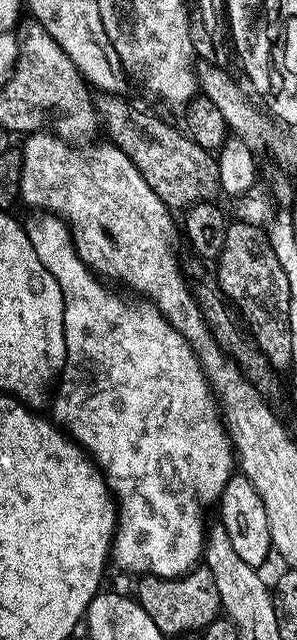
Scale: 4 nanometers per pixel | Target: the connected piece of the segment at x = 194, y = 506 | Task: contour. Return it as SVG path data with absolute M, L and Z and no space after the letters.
M36 213L33 216L33 219L26 223L30 245L34 245L34 253L38 253L38 261L42 261L42 265L46 265L46 269L50 269L54 281L58 281L58 289L62 289L62 297L64 298L66 361L63 371L58 376L58 382L55 384L54 394L50 399L50 407L52 403L51 422L65 432L68 438L73 439L78 446L84 448L92 462L99 467L100 473L112 493L116 504L117 532L112 537L111 562L113 564L116 562L124 571L133 571L133 576L136 577L157 575L163 579L177 579L197 566L204 554L206 522L204 523L203 517L200 516L200 499L204 503L215 504L219 500L220 494L223 493L224 486L234 474L234 448L222 422L218 404L210 390L208 379L204 376L204 371L192 351L192 346L165 321L163 315L152 306L151 302L137 301L135 298L132 298L133 300L123 299L118 292L111 291L108 288L111 286L103 278L98 277L95 271L80 261L72 244L72 233L63 219L47 213Z

